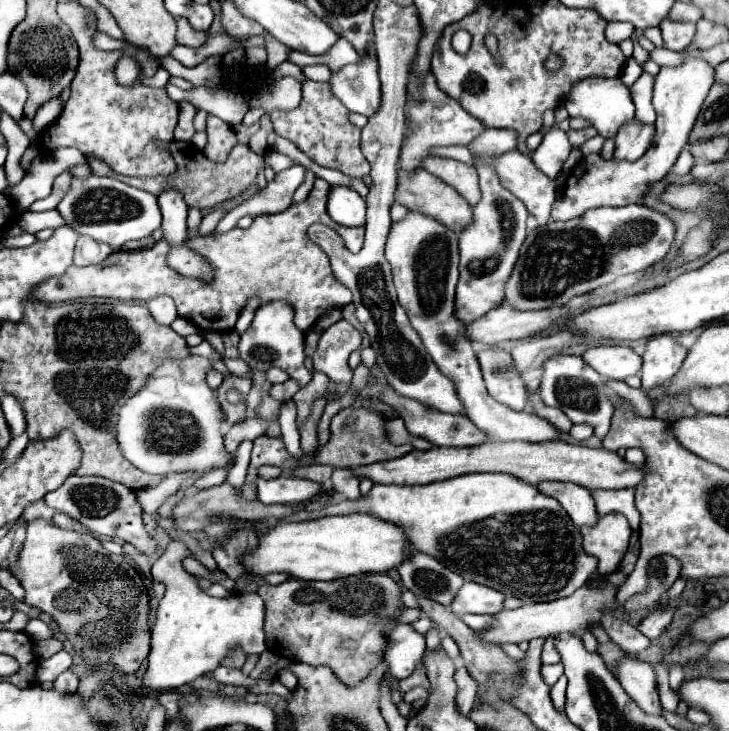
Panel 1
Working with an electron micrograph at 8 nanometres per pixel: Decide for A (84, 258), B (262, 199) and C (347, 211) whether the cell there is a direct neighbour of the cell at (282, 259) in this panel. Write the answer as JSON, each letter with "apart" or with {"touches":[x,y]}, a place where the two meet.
{"A":{"touches":[92,264]},"B":{"touches":[273,212]},"C":{"touches":[332,217]}}

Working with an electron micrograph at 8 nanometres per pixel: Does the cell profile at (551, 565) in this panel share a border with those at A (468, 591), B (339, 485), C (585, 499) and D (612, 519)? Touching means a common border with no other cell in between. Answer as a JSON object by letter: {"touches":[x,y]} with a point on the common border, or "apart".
{"A":{"touches":[486,586]},"B":{"touches":[349,498]},"C":{"touches":[559,505]},"D":{"touches":[586,551]}}

